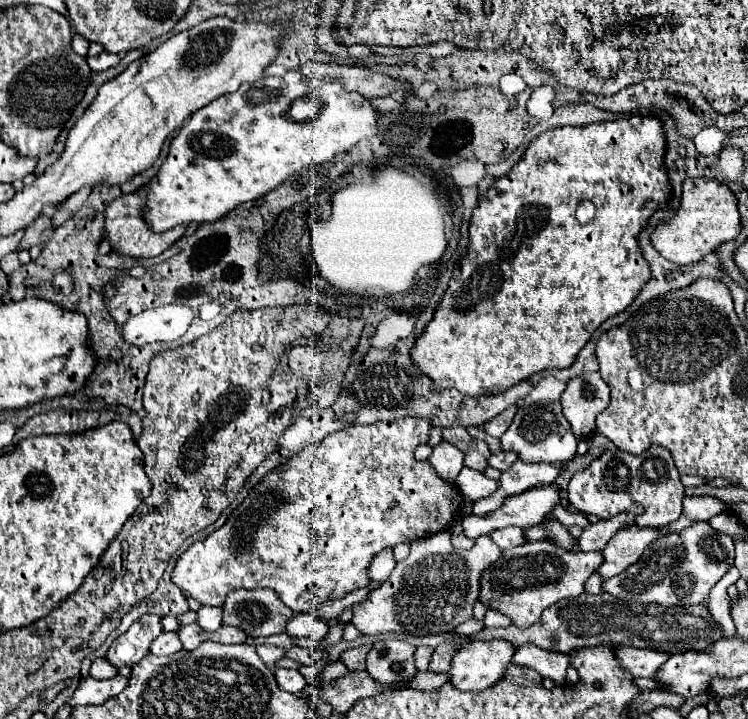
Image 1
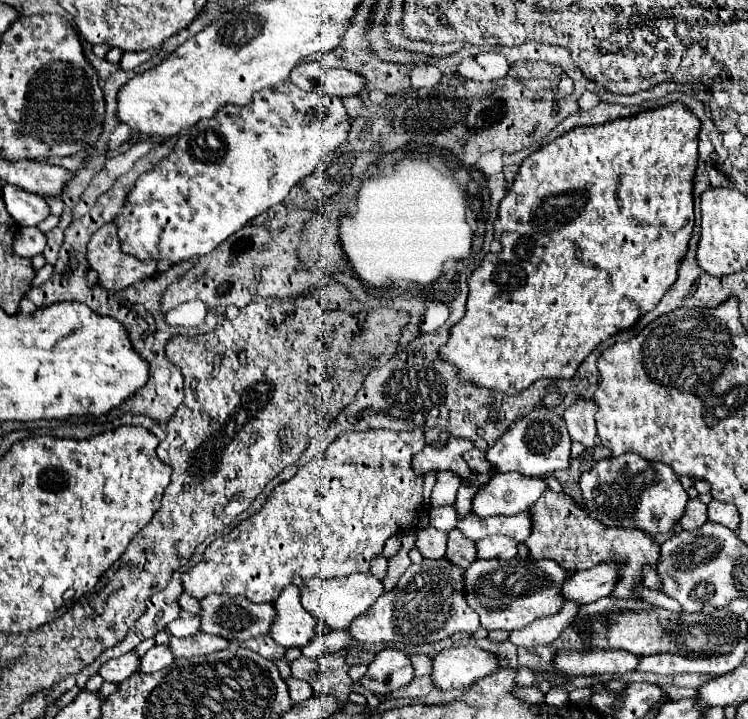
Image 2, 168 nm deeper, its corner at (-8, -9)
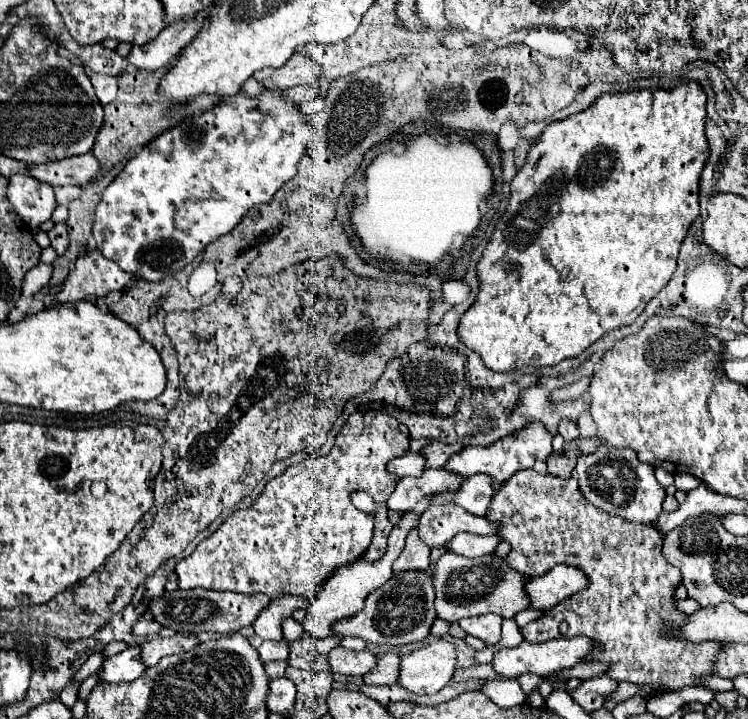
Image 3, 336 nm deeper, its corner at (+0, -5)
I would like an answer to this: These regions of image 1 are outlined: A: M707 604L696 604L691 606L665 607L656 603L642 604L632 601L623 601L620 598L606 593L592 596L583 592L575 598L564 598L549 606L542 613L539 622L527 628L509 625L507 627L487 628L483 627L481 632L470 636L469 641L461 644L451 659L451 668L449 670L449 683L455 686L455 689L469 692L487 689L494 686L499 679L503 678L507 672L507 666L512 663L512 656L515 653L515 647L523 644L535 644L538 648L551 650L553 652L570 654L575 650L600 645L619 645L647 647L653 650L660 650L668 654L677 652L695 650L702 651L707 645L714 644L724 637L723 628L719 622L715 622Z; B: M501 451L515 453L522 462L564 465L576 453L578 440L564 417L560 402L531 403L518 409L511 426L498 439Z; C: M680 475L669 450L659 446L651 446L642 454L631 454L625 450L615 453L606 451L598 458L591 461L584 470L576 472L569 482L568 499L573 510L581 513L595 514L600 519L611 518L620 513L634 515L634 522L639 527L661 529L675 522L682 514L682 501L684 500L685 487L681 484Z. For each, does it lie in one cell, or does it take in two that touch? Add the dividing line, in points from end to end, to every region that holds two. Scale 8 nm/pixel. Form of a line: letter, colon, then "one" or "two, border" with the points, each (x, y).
A: two, border (469, 640), (499, 638), (508, 641), (514, 647)
B: one
C: one

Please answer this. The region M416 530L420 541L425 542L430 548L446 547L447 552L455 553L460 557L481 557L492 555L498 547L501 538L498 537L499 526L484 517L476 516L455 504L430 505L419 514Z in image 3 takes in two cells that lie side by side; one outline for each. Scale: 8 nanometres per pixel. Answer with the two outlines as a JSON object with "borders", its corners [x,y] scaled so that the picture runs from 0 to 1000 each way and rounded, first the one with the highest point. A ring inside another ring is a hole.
{"borders":[[[[608,701],[575,702],[560,715],[556,737],[561,752],[575,762],[594,761],[599,751],[616,740],[631,744],[663,744],[666,729],[636,718]]],[[[616,740],[599,751],[594,761],[598,762],[598,768],[608,769],[615,775],[643,775],[646,772],[658,772],[670,751],[666,743],[631,744],[630,741]]]]}

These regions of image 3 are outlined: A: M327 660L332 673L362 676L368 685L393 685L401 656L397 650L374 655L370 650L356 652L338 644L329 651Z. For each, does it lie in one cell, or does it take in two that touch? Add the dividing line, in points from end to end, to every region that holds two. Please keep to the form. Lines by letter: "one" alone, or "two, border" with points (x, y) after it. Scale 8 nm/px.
A: two, border (376, 655), (373, 668), (361, 675)

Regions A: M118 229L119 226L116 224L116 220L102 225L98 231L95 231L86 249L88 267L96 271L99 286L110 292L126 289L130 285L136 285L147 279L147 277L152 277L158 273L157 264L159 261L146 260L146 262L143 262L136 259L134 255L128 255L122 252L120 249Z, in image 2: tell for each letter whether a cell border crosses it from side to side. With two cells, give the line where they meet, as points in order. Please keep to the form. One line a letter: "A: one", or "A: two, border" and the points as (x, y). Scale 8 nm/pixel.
A: one

